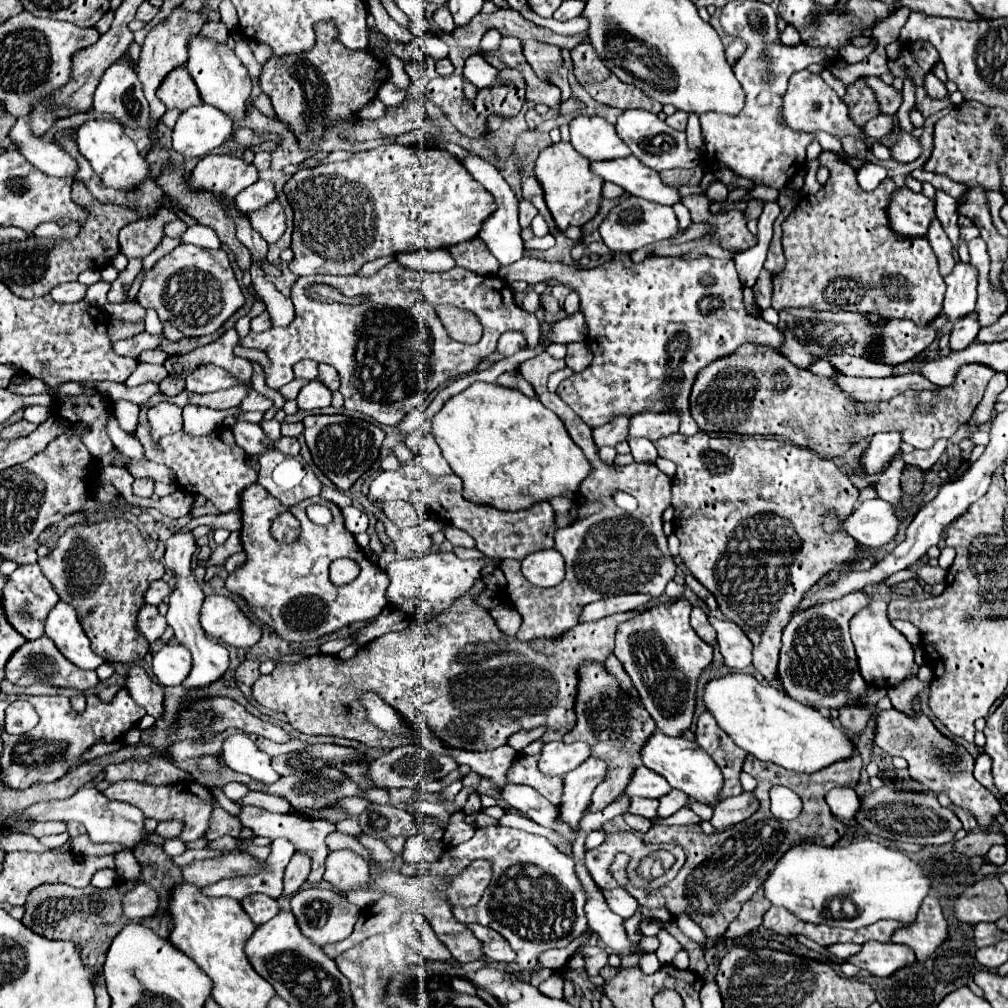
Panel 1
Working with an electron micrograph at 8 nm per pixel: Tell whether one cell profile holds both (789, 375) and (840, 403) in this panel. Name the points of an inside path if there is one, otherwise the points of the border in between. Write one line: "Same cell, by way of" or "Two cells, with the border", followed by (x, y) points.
Same cell, by way of (815, 383)

